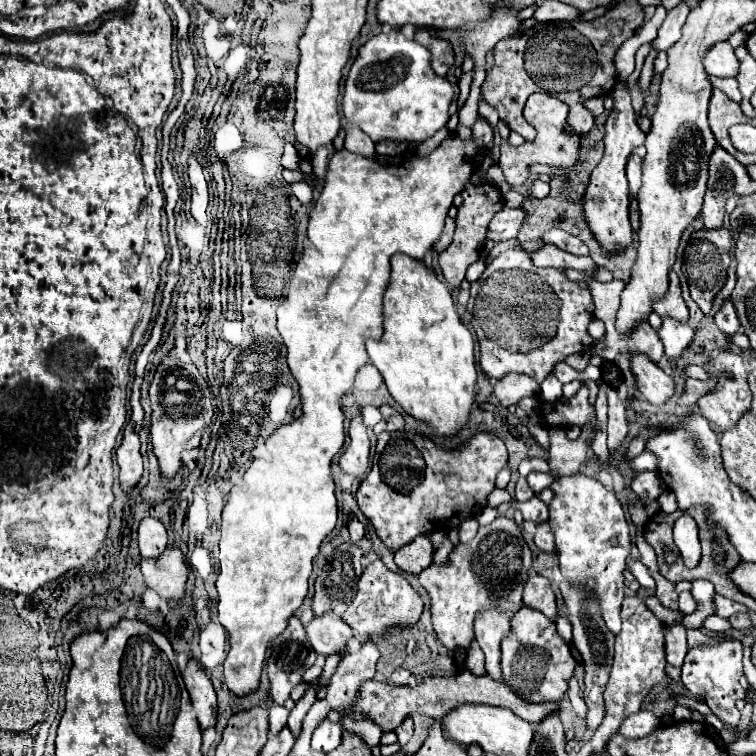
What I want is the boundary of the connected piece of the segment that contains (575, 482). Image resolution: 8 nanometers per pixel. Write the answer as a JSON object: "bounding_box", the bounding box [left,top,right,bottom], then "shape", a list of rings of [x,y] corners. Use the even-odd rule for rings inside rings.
{"bounding_box":[550,472,632,636],"shape":[[[582,472],[562,478],[552,486],[554,498],[550,502],[550,528],[556,538],[556,552],[562,576],[580,588],[590,588],[600,604],[602,618],[608,630],[616,636],[620,632],[620,606],[624,600],[624,570],[632,550],[630,526],[626,522],[622,504],[606,490],[602,482]]]}

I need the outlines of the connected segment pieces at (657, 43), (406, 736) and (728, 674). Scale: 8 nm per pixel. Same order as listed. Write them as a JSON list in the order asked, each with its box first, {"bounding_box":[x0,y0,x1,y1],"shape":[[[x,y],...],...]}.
[{"bounding_box":[650,2,690,50],"shape":[[[680,2],[678,6],[674,6],[674,8],[668,12],[664,24],[660,26],[658,36],[650,42],[650,46],[652,46],[654,50],[668,50],[668,48],[682,36],[682,26],[684,26],[684,22],[686,22],[688,12],[690,12],[690,6],[688,6],[686,2]]]},{"bounding_box":[396,716,412,746],"shape":[[[406,716],[406,718],[402,720],[402,724],[396,728],[396,734],[398,734],[398,744],[400,744],[400,746],[408,744],[408,740],[412,738],[412,718],[410,718],[410,716]]]},{"bounding_box":[680,640,746,728],"shape":[[[722,640],[722,642],[690,648],[684,658],[684,664],[682,664],[680,680],[690,690],[692,696],[706,702],[720,720],[724,720],[726,724],[736,728],[736,724],[740,720],[736,700],[744,698],[744,694],[746,694],[746,690],[738,682],[740,676],[742,676],[742,642],[740,640]]]}]

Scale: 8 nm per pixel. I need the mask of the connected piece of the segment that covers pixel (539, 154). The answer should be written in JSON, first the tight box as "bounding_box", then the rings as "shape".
{"bounding_box":[500,92,582,188],"shape":[[[542,92],[542,94],[532,94],[526,102],[526,108],[524,108],[524,116],[528,118],[528,122],[538,130],[538,136],[534,142],[526,142],[522,146],[500,146],[500,168],[504,170],[504,176],[506,176],[506,182],[516,188],[516,186],[522,186],[528,176],[530,176],[530,166],[532,164],[552,164],[552,166],[574,166],[578,162],[578,156],[580,156],[580,148],[582,148],[582,134],[566,134],[564,132],[564,126],[566,126],[566,120],[568,120],[568,106]]]}

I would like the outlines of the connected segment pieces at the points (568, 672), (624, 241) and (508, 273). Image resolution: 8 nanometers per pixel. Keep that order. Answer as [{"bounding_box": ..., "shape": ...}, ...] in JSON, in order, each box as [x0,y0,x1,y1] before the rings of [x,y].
[{"bounding_box":[502,606,576,702],"shape":[[[522,606],[512,616],[512,630],[502,644],[502,672],[510,690],[528,702],[560,702],[568,690],[576,660],[566,642],[556,632],[556,624],[542,612]]]},{"bounding_box":[582,84,644,250],"shape":[[[618,84],[616,92],[612,92],[612,96],[614,96],[616,104],[604,124],[606,126],[606,136],[604,136],[606,150],[604,150],[602,160],[590,174],[590,182],[582,196],[582,210],[584,210],[586,224],[592,232],[592,236],[596,238],[596,242],[604,250],[608,250],[610,244],[614,244],[614,250],[622,250],[622,248],[630,246],[630,242],[632,242],[632,228],[630,228],[630,220],[628,220],[630,194],[628,194],[628,180],[626,180],[626,162],[628,162],[628,156],[632,154],[632,150],[636,146],[644,144],[644,132],[636,124],[636,116],[634,116],[632,104],[630,104],[628,90],[622,84]]]},{"bounding_box":[468,248,594,382],"shape":[[[508,248],[500,252],[486,264],[484,274],[472,282],[468,312],[472,314],[472,326],[480,342],[480,366],[486,376],[500,378],[508,372],[522,372],[534,376],[538,382],[544,380],[548,372],[554,370],[554,364],[564,360],[564,356],[584,352],[594,344],[588,334],[588,324],[594,316],[594,300],[590,290],[580,288],[576,282],[570,282],[558,268],[536,268],[522,248]]]}]

